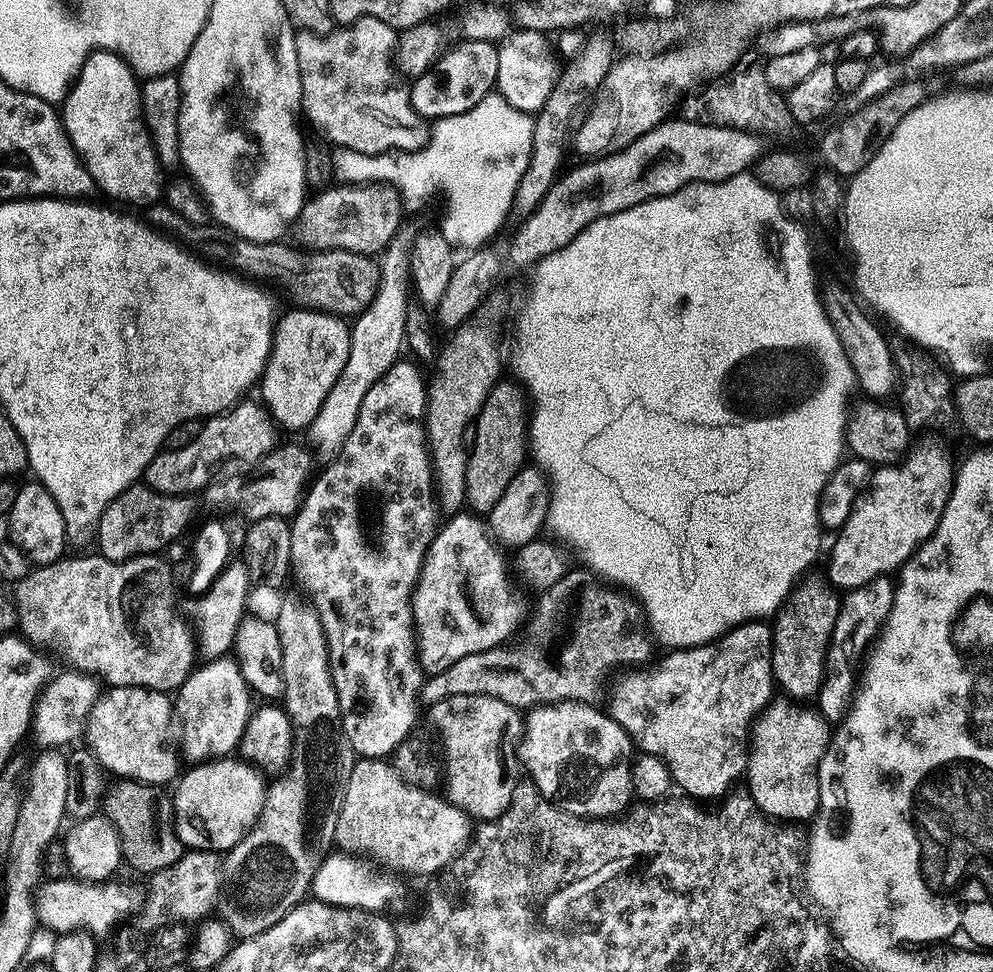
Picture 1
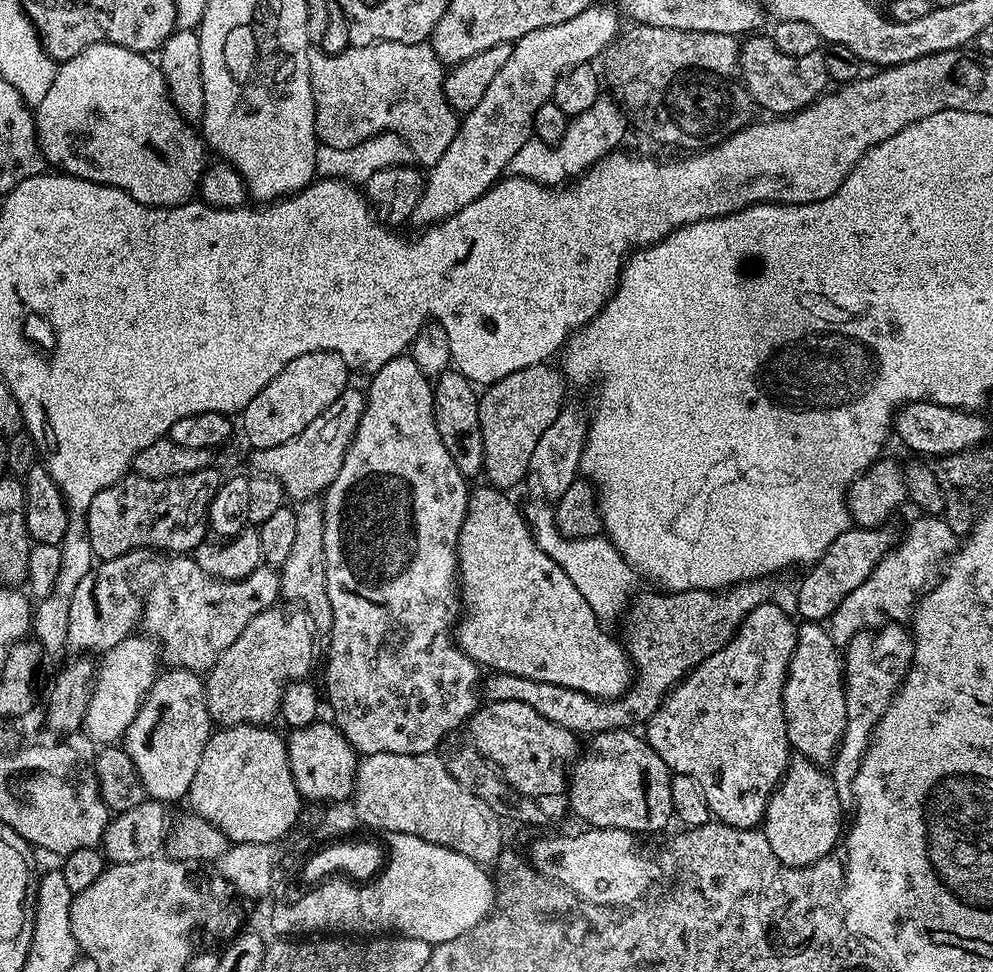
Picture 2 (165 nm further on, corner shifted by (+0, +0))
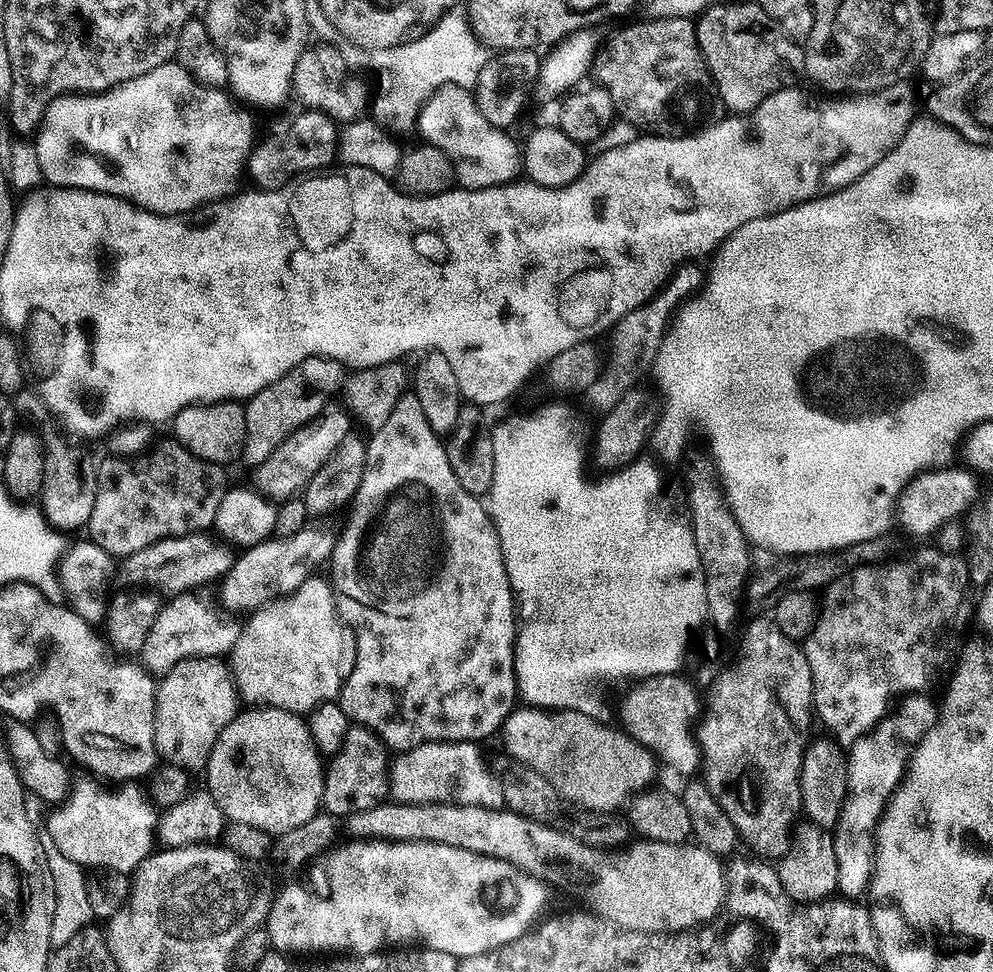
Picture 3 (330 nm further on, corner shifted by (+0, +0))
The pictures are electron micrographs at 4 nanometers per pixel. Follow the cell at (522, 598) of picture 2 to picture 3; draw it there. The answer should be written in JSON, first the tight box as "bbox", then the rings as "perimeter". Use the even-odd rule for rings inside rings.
{"bbox":[620,674,701,778],"perimeter":[[[684,674],[649,676],[641,679],[628,692],[620,716],[624,719],[623,731],[643,748],[657,757],[661,765],[669,764],[684,778],[692,778],[701,771],[700,742],[694,731],[692,715],[696,712],[696,688]]]}

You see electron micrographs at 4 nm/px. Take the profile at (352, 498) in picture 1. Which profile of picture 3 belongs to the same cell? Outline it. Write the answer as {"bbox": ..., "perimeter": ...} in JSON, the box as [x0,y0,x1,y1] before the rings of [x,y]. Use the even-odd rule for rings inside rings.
{"bbox":[330,394,518,754],"perimeter":[[[408,394],[400,399],[394,410],[390,410],[390,418],[386,418],[386,422],[382,422],[382,426],[367,437],[366,443],[367,467],[364,469],[364,477],[361,478],[356,500],[358,506],[349,518],[344,533],[336,536],[336,545],[330,561],[330,569],[332,568],[330,583],[336,594],[336,609],[341,620],[352,629],[352,635],[356,637],[356,657],[350,674],[344,679],[338,703],[352,724],[361,724],[362,727],[369,728],[382,741],[385,748],[396,754],[409,752],[414,746],[436,744],[440,740],[484,742],[487,736],[492,736],[495,732],[497,735],[503,729],[506,718],[518,704],[516,686],[518,619],[516,620],[516,608],[512,605],[514,585],[512,581],[504,584],[504,577],[509,575],[508,571],[500,572],[500,564],[504,561],[504,557],[494,554],[492,558],[490,556],[474,558],[472,554],[468,554],[466,548],[456,546],[456,532],[472,532],[470,522],[486,522],[486,520],[480,520],[480,516],[468,516],[468,520],[456,520],[456,524],[448,520],[444,504],[448,504],[448,500],[468,500],[468,494],[463,495],[464,488],[454,474],[450,458],[447,456],[445,441],[431,428],[426,413],[422,410],[422,404],[415,395]]]}

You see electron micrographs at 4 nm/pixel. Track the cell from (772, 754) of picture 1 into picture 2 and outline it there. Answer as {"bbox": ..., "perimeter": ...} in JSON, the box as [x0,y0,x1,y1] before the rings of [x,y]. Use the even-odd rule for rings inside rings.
{"bbox":[762,759,842,868],"perimeter":[[[793,759],[780,779],[780,787],[773,790],[768,800],[762,821],[764,837],[783,864],[805,868],[807,864],[831,857],[836,843],[839,840],[841,843],[840,807],[842,801],[831,775],[812,760]]]}

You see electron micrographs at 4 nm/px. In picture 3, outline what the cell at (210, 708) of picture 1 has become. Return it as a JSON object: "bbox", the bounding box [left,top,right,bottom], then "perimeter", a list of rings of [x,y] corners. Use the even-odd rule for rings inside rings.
{"bbox":[230,574,356,714],"perimeter":[[[320,574],[309,576],[306,582],[302,582],[302,586],[290,594],[279,596],[277,600],[271,600],[269,604],[263,604],[245,620],[248,621],[243,621],[238,642],[234,642],[230,653],[232,678],[239,699],[245,705],[308,714],[339,697],[344,679],[350,674],[356,657],[356,637],[352,635],[352,629],[341,620],[336,609],[335,591],[325,577],[323,580]]]}

